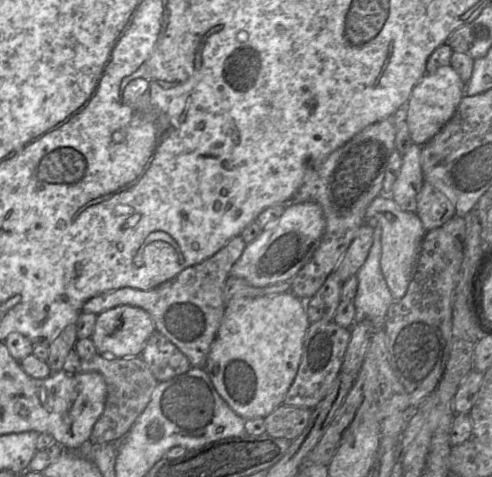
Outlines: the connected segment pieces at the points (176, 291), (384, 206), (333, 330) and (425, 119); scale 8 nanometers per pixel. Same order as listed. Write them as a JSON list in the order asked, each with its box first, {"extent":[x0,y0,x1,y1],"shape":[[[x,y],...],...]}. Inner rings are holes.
[{"extent":[83,235,245,368],"shape":[[[241,235],[235,236],[215,254],[185,268],[160,286],[150,290],[124,287],[99,294],[85,302],[83,312],[98,315],[121,305],[140,307],[151,315],[155,329],[179,348],[192,367],[205,368],[210,347],[224,316],[224,285],[245,246]]]},{"extent":[366,195,426,301],"shape":[[[378,195],[366,209],[366,219],[375,218],[381,227],[380,268],[395,301],[405,295],[412,279],[426,230],[416,213],[401,210],[390,195]]]},{"extent":[283,321,351,410],"shape":[[[332,321],[310,323],[304,339],[302,358],[297,374],[283,400],[285,406],[313,410],[332,389],[341,373],[341,366],[351,337],[351,329]]]},{"extent":[406,65,465,146],"shape":[[[451,65],[426,73],[415,85],[406,104],[406,122],[413,143],[424,146],[453,117],[465,95],[465,83]]]}]

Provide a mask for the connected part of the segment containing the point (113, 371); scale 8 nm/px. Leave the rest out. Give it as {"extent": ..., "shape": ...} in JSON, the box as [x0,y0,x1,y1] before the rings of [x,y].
{"extent":[81,353,159,444],"shape":[[[98,353],[90,359],[81,359],[81,370],[100,373],[107,386],[105,408],[92,429],[89,441],[99,444],[122,440],[149,404],[159,381],[140,356],[115,358]]]}

